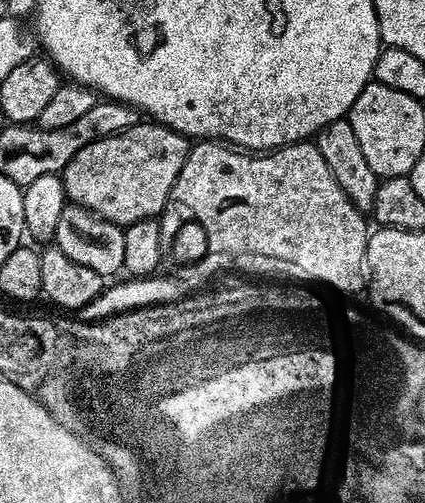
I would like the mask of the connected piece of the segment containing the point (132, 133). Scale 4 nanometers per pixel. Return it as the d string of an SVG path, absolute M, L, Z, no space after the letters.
M138 122L125 132L99 138L83 146L83 150L79 150L79 154L75 154L71 162L67 162L65 171L60 173L68 203L83 206L107 222L122 226L160 217L165 204L170 203L169 195L175 186L175 178L179 178L179 170L183 170L183 162L190 147L190 137L180 136L175 130L156 122Z

